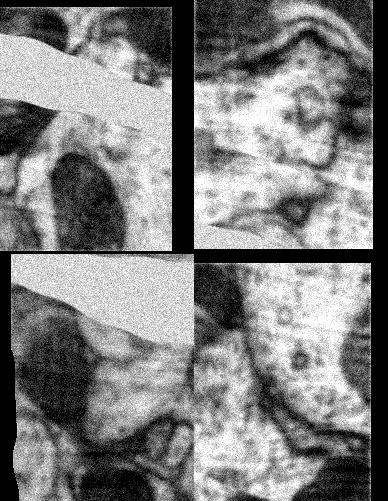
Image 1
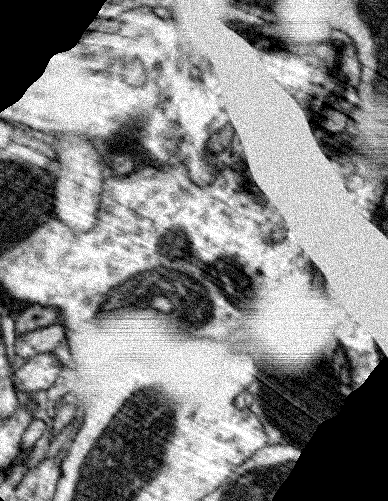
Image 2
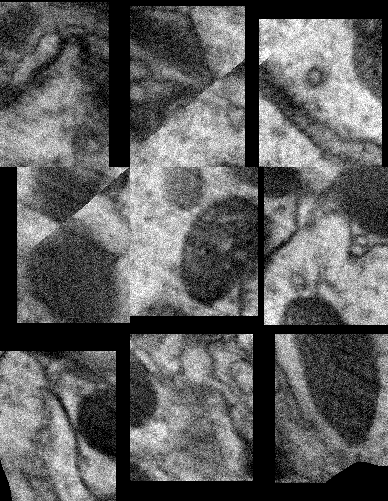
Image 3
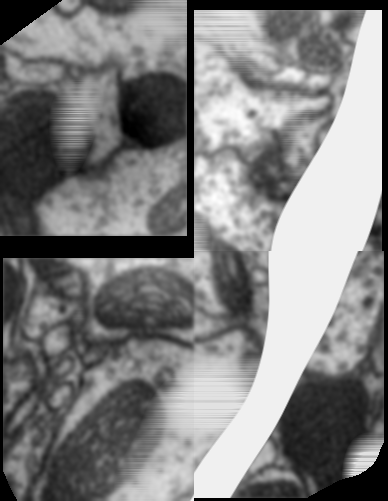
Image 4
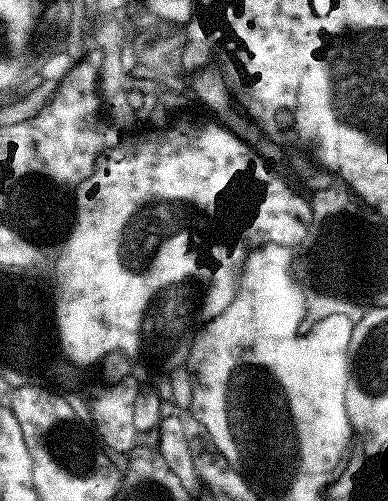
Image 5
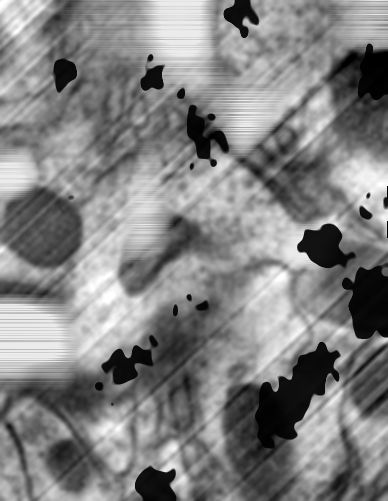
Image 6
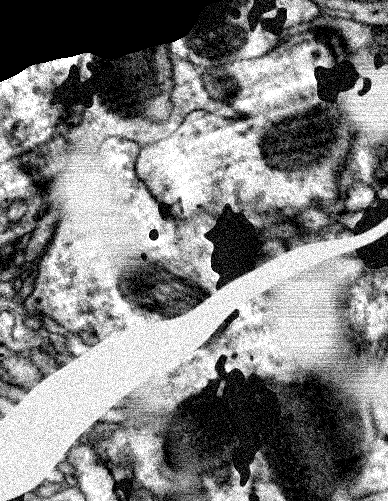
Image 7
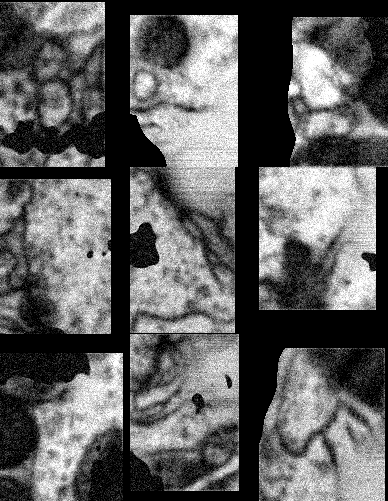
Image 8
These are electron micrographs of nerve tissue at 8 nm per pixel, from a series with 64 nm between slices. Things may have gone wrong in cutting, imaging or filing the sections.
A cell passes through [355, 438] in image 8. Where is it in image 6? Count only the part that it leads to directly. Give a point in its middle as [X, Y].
[63, 480]

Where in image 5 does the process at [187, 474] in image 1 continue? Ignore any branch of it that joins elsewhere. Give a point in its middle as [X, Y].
[147, 404]

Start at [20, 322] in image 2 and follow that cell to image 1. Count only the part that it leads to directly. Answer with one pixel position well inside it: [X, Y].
[157, 439]

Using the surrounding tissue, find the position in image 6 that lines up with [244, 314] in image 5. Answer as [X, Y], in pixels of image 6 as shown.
[244, 336]

